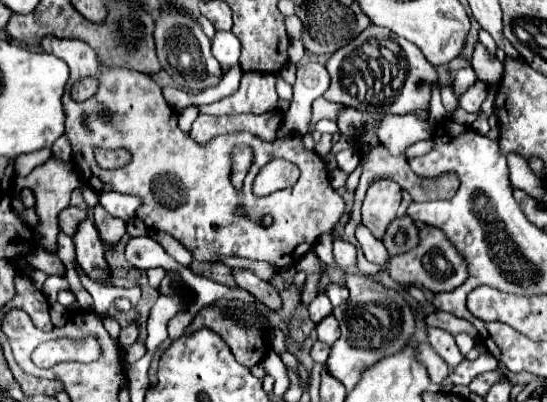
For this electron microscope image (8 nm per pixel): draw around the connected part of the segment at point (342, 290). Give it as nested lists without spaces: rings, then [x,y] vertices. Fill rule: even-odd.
[[[327,284],[327,288],[325,288],[325,294],[329,296],[329,300],[331,300],[331,304],[333,306],[339,306],[341,302],[345,302],[347,300],[347,296],[349,296],[349,292],[347,292],[347,288],[345,286],[337,286],[337,284]]]

